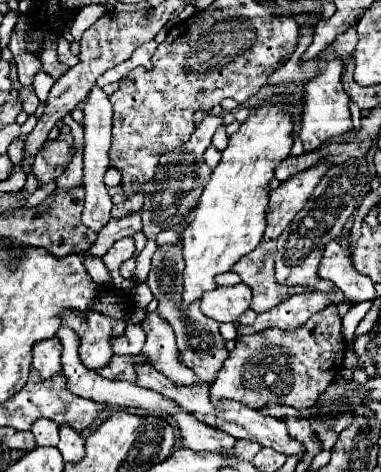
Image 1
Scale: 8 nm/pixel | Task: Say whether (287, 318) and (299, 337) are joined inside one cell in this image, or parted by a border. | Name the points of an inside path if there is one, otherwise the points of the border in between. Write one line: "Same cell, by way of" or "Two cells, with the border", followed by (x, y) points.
Two cells, with the border (237, 336), (252, 335), (268, 328), (294, 330), (294, 328), (305, 324), (309, 317), (325, 310), (326, 306), (336, 305)

